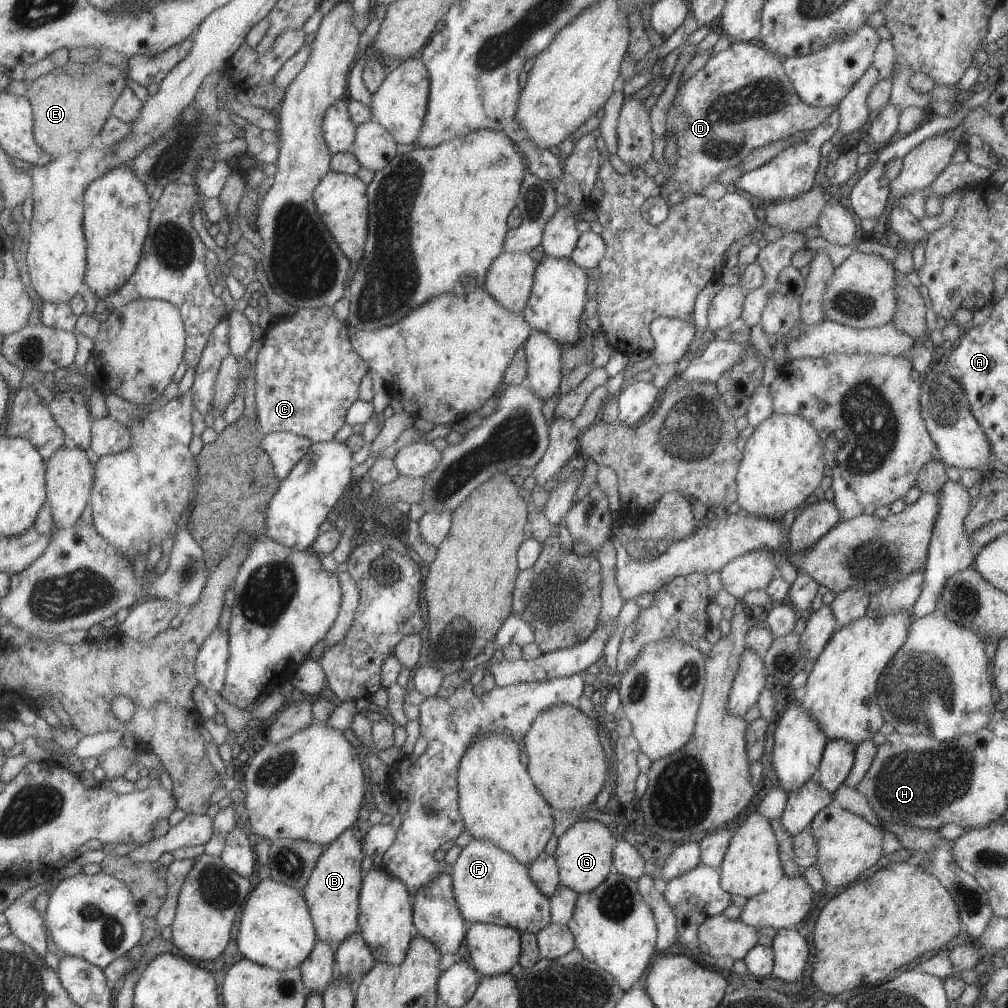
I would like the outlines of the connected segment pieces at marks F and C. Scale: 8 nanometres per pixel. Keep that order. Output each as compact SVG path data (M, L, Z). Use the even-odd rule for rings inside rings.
M473 838L462 849L455 864L449 871L453 878L453 891L459 904L462 916L468 925L475 922L492 923L500 926L511 926L518 932L536 933L551 923L550 899L536 886L525 864L518 862L512 854L498 848L491 840Z
M332 307L299 308L293 316L276 316L264 329L263 346L258 352L256 373L257 420L264 435L290 431L306 437L312 443L334 439L350 406L358 400L358 387L368 373L364 359L354 350L347 321L340 321Z

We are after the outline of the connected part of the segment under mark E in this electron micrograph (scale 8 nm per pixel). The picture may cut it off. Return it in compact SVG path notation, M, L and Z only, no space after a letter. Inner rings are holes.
M100 59L89 64L68 61L28 83L26 96L33 108L34 136L53 160L92 145L94 136L101 131L116 99L126 87L124 75L118 67Z

